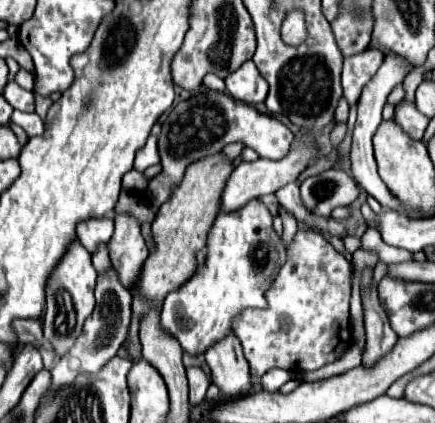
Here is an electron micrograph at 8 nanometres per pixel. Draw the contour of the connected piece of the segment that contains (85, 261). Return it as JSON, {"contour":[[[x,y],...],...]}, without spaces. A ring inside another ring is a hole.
{"contour":[[[75,241],[47,283],[47,309],[43,317],[43,333],[45,339],[53,345],[57,361],[71,349],[71,345],[75,345],[75,339],[83,331],[83,323],[95,309],[95,279],[97,271],[91,265],[91,253],[79,241]]]}

